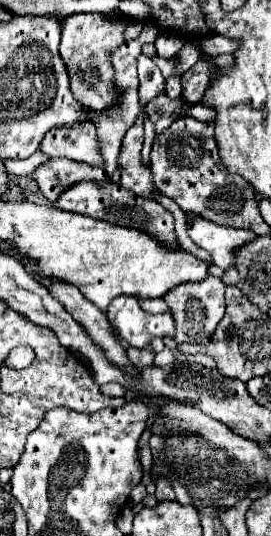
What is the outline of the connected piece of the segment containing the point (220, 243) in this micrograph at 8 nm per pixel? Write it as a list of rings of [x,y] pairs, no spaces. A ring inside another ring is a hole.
[[[193,216],[191,220],[187,220],[187,228],[193,232],[189,232],[189,238],[209,250],[213,254],[213,260],[217,266],[221,268],[229,268],[229,264],[233,264],[233,248],[237,248],[237,244],[243,244],[245,240],[253,240],[253,232],[249,230],[237,230],[237,228],[229,228],[229,226],[219,226],[215,222],[209,222],[201,216]]]

